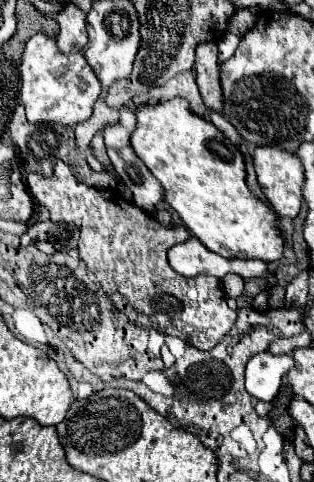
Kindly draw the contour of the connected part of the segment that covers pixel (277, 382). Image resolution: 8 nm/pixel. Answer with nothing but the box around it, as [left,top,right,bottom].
[245,354,293,400]

